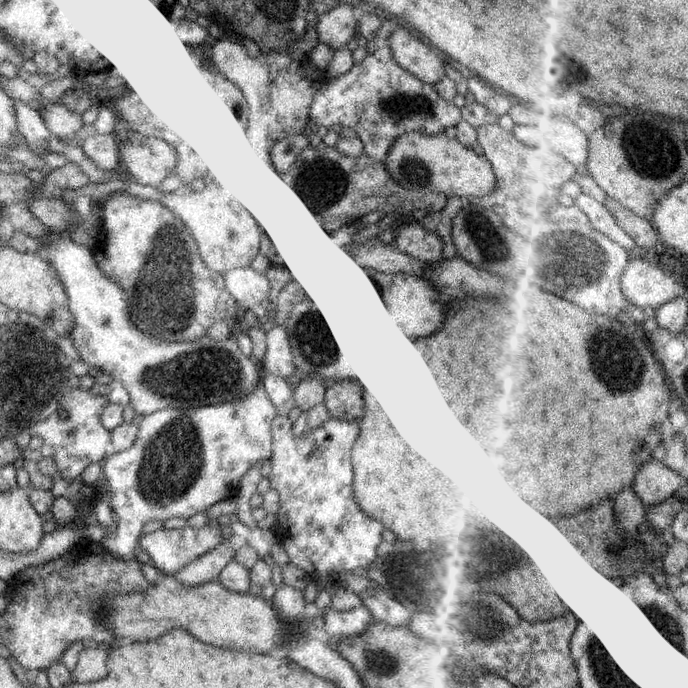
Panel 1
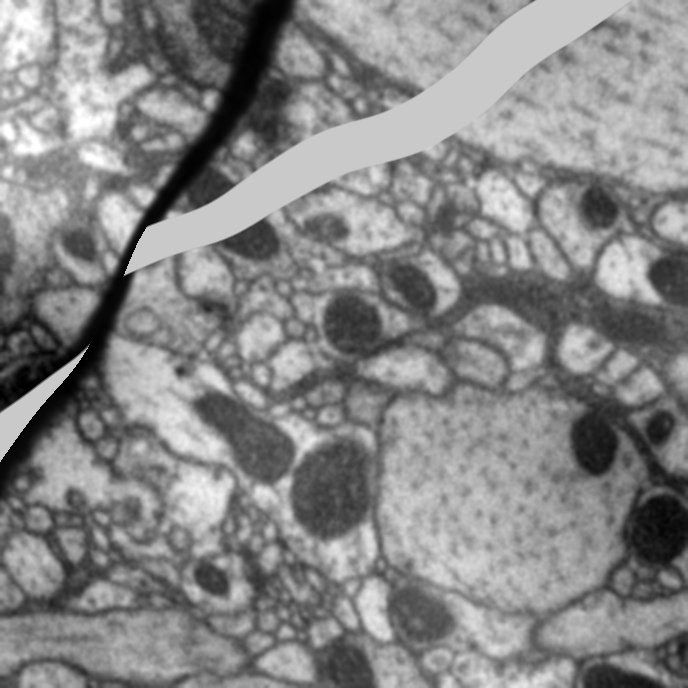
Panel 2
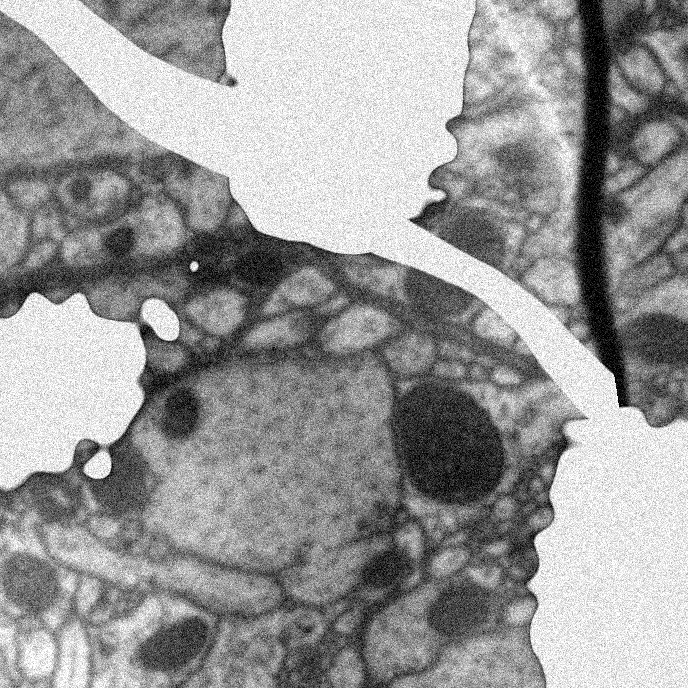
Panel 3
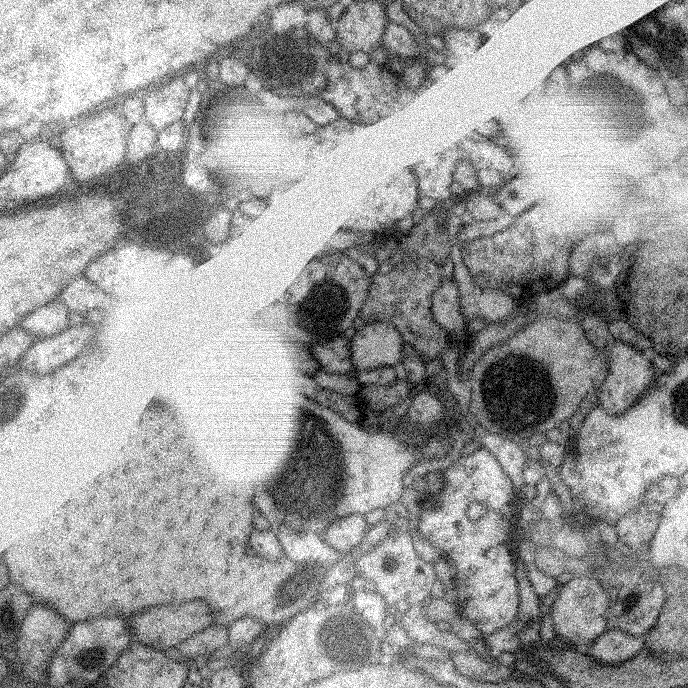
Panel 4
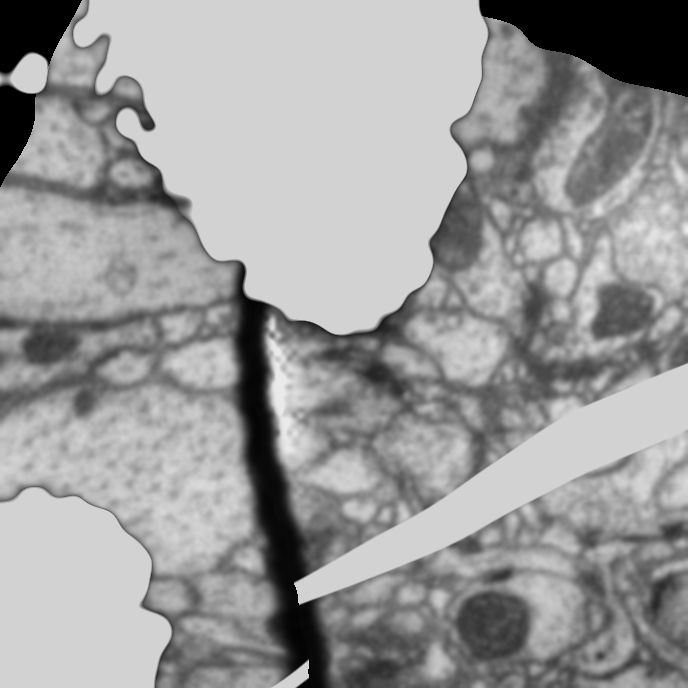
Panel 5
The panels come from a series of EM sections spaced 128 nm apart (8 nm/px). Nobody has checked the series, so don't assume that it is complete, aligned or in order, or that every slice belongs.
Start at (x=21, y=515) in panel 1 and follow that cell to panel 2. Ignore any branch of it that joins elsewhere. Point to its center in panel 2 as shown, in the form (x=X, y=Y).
(x=31, y=564)

